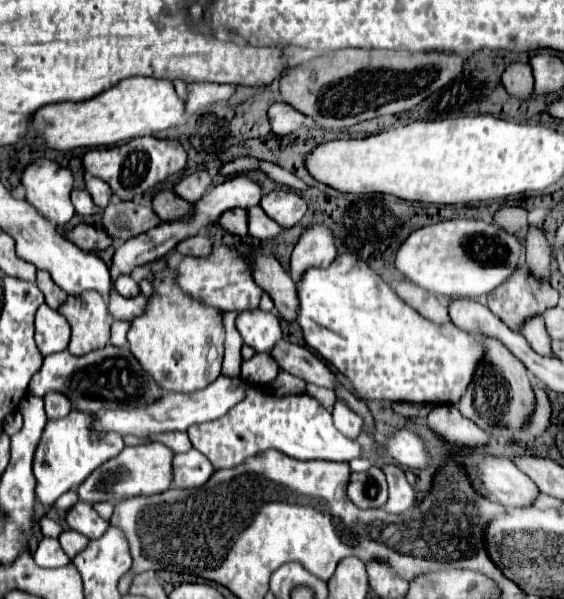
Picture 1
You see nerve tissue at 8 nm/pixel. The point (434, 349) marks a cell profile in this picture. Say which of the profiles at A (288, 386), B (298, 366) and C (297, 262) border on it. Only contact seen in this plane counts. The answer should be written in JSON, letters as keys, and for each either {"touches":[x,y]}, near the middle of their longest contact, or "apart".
{"A":"apart","B":{"touches":[325,361]},"C":{"touches":[316,266]}}

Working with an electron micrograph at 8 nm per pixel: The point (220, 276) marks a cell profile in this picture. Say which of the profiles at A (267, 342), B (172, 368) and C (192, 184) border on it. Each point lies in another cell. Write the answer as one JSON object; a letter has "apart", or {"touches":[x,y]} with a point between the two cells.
{"A":{"touches":[249,310]},"B":{"touches":[191,296]},"C":"apart"}

